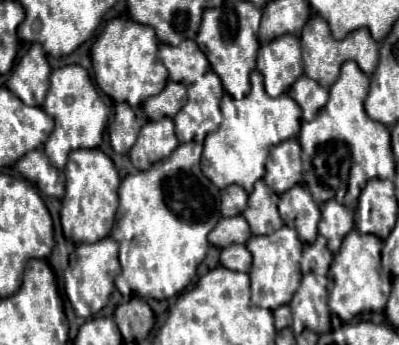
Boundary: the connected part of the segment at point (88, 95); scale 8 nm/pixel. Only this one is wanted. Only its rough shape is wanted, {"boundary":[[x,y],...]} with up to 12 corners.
{"boundary":[[78,64],[50,74],[42,108],[70,152],[100,146],[110,108]]}

